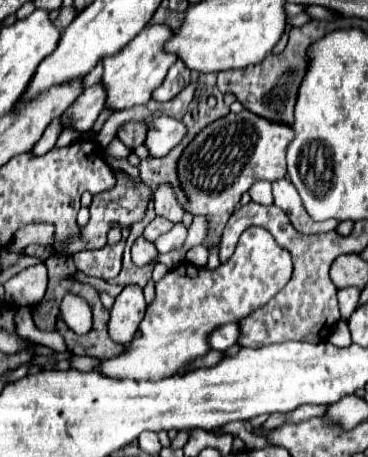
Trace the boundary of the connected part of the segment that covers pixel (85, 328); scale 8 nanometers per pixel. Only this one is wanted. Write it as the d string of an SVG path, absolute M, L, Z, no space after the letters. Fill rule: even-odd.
M66 294L60 302L60 316L70 330L76 334L88 334L92 328L90 304L78 294Z

